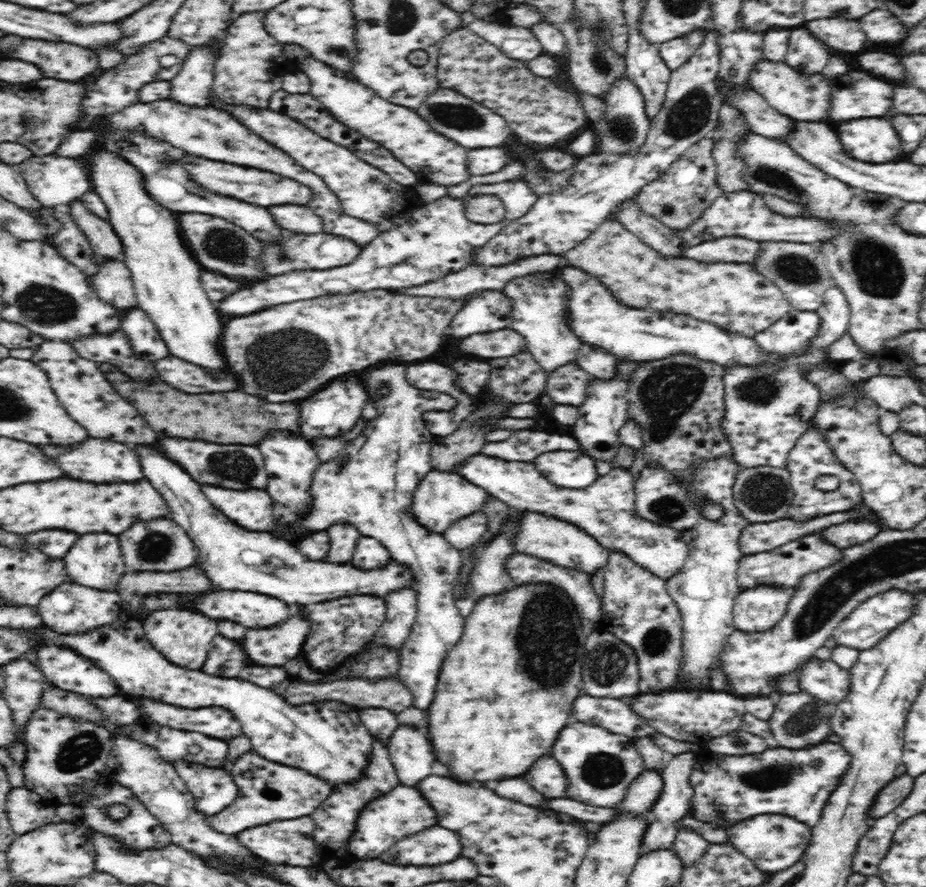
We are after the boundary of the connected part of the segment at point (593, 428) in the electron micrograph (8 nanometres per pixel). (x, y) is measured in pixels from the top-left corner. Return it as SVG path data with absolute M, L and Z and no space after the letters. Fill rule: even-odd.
M619 361L617 374L610 380L594 379L587 391L587 400L579 408L579 418L570 428L570 434L579 442L581 448L591 457L606 462L614 462L616 452L623 445L618 437L619 431L628 420L626 392L630 382L630 374L638 368L633 361Z

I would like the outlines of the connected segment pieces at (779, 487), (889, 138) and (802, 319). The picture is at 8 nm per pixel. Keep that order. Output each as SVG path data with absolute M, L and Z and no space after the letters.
M772 466L742 467L734 478L733 500L740 514L751 523L772 522L789 517L789 508L794 500L794 492L785 468Z
M886 118L848 120L836 128L840 142L856 160L890 162L900 156L900 138Z
M791 308L780 320L756 333L753 339L763 352L780 357L800 356L806 352L809 340L817 335L820 323L816 311Z

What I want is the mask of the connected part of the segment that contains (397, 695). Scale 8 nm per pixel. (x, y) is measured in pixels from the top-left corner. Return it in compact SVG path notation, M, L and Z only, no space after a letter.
M398 676L386 677L385 679L350 677L349 679L338 679L337 681L320 683L306 683L305 681L298 681L298 677L294 677L288 688L283 692L282 698L293 705L336 700L353 705L354 708L386 708L396 714L412 705L412 691L410 691L410 688L404 682L398 679Z

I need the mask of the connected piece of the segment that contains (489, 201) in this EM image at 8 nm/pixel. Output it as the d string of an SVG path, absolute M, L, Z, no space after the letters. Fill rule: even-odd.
M482 194L466 196L464 211L466 218L473 223L494 224L504 220L505 206L502 198L497 195Z

